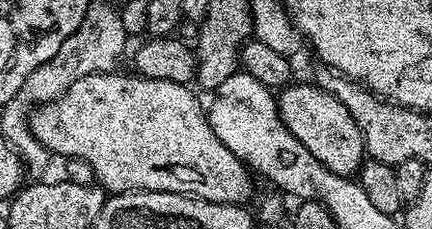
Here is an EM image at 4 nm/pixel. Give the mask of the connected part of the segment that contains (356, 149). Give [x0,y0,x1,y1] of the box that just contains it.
[277,83,364,177]

